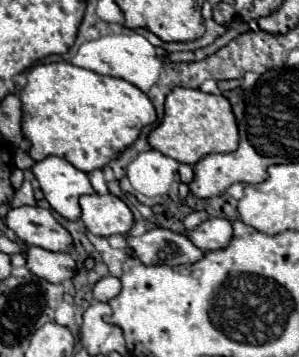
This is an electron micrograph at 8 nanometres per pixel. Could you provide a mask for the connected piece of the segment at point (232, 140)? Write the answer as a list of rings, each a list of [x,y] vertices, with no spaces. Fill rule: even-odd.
[[[172,88],[166,98],[164,120],[150,132],[148,142],[164,156],[194,166],[208,154],[234,152],[238,148],[238,126],[230,102],[224,96],[214,96],[192,88]]]

